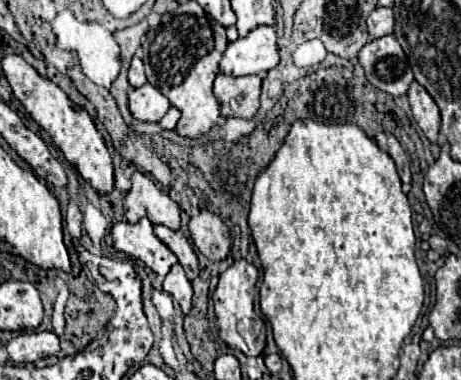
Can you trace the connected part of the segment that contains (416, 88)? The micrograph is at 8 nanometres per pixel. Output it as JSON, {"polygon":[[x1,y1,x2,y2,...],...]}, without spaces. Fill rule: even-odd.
{"polygon":[[412,81,410,89,408,89,408,99,410,99,410,107,412,107,416,123,420,125,424,135,432,143,436,143,438,131,440,131,440,109,438,109,438,105,434,103,430,93,418,81]]}

